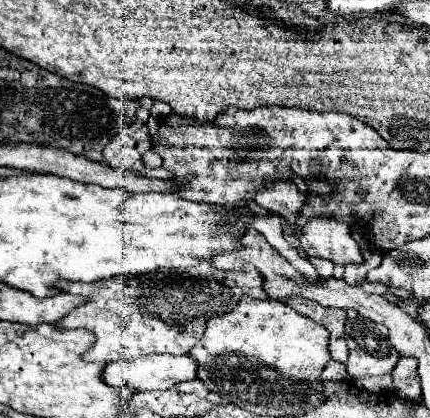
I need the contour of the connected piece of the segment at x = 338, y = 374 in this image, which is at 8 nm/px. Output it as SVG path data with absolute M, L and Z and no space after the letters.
M331 359L326 368L324 369L324 372L322 372L320 380L322 380L322 382L326 380L340 381L346 380L347 377L348 373L345 364Z

